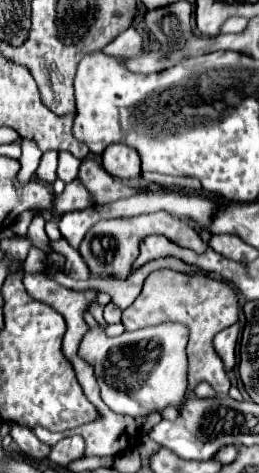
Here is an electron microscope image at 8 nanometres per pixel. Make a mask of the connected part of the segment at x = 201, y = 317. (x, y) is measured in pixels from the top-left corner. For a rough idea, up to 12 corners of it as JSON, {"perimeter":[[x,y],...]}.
{"perimeter":[[159,269],[123,311],[127,331],[189,329],[189,387],[231,383],[213,337],[237,323],[227,283]]}

